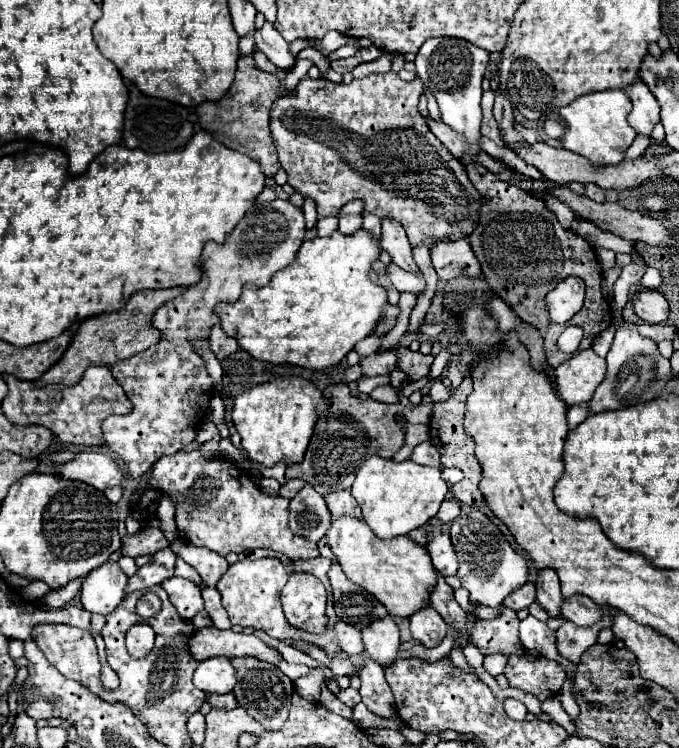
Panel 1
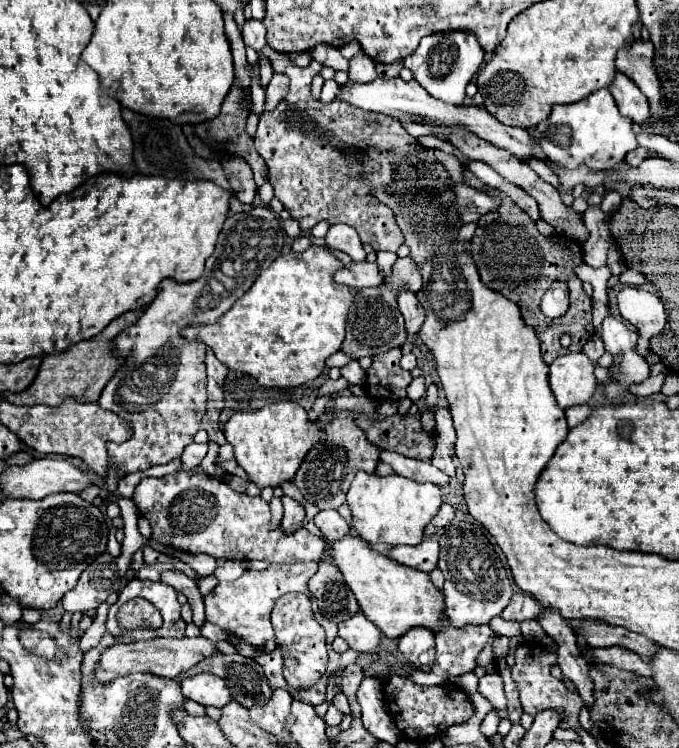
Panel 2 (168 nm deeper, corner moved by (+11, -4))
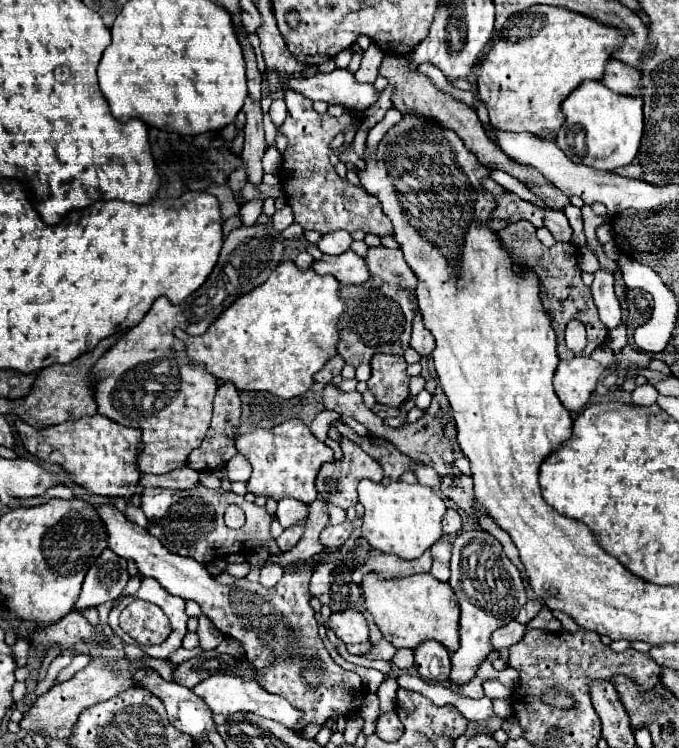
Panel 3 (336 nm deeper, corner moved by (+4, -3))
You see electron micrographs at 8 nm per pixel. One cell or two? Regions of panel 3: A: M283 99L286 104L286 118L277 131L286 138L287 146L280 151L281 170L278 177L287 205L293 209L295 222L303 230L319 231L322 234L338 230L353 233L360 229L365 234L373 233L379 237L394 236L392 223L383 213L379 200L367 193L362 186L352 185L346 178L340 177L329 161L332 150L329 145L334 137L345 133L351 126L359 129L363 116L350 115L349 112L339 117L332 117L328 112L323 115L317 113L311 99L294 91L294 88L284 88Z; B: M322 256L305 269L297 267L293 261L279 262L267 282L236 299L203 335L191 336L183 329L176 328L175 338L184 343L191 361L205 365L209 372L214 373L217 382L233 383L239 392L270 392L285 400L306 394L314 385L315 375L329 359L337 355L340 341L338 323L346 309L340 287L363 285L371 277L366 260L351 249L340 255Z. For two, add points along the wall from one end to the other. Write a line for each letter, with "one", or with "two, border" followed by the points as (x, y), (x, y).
A: one
B: two, border (312, 265), (316, 272), (331, 274), (342, 285)

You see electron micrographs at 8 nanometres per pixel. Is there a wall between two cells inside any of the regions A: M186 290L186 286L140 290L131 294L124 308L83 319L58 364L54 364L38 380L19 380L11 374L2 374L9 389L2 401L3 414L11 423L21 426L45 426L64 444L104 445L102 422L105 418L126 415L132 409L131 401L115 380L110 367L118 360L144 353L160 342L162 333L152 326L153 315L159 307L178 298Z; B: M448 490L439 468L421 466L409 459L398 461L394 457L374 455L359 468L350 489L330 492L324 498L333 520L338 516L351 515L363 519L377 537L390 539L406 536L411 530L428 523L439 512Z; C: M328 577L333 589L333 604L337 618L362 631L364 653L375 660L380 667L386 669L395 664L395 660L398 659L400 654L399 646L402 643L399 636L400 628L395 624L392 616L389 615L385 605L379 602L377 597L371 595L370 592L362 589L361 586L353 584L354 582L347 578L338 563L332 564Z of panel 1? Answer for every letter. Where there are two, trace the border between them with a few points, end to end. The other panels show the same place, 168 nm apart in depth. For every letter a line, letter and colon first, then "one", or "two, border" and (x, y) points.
A: two, border (110, 366), (91, 364), (78, 380), (72, 384), (47, 383), (37, 386), (34, 381)
B: two, border (350, 489), (350, 494), (356, 501), (362, 518)
C: two, border (389, 615), (375, 619), (362, 631)

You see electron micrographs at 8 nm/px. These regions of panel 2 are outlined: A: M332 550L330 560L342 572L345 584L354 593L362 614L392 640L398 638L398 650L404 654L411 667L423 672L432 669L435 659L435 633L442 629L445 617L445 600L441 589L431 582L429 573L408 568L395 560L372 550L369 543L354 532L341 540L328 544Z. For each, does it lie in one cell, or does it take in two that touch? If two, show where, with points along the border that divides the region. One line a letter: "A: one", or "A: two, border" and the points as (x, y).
A: two, border (434, 633), (427, 627), (415, 626), (406, 631), (399, 639)

